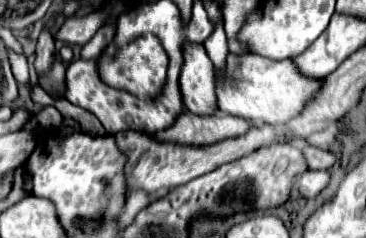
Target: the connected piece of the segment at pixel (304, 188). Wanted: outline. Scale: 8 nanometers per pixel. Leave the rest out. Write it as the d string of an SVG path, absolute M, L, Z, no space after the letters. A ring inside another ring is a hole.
M308 171L308 173L302 173L298 179L296 179L296 187L298 191L306 197L306 199L312 199L316 197L322 189L326 189L330 181L330 173L328 171Z

